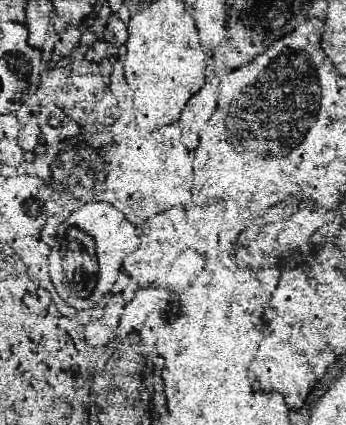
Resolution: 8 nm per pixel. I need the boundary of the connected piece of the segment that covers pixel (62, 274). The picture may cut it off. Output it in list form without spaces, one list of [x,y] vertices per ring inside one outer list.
[[[90,202],[82,208],[78,208],[76,212],[72,212],[64,224],[60,224],[58,228],[58,236],[64,236],[64,232],[70,228],[70,226],[78,226],[82,228],[84,232],[88,232],[90,236],[94,236],[94,242],[96,242],[96,256],[98,256],[98,262],[100,262],[100,270],[98,270],[98,284],[94,288],[92,294],[88,296],[80,296],[76,292],[68,292],[68,276],[66,276],[66,270],[50,270],[50,278],[54,282],[54,288],[58,292],[58,296],[70,304],[72,308],[78,308],[78,310],[86,310],[86,308],[92,308],[92,304],[96,304],[104,294],[108,294],[108,290],[112,288],[112,284],[116,282],[116,276],[120,272],[120,266],[124,262],[124,258],[134,252],[138,248],[138,238],[136,238],[136,226],[132,226],[122,212],[118,212],[114,206],[110,206],[108,202]]]

